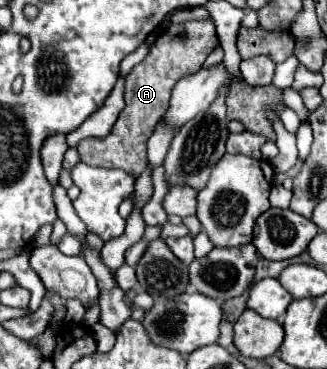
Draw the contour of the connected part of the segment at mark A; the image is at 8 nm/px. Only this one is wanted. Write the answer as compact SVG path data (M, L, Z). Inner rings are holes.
M191 20L181 26L161 34L145 60L133 68L133 72L125 80L125 108L119 114L113 130L105 138L85 138L77 144L79 156L89 166L103 168L123 168L131 172L135 178L143 172L147 164L147 140L153 134L155 124L167 112L167 100L171 96L171 88L187 74L195 74L207 54L217 46L215 24L211 20Z

